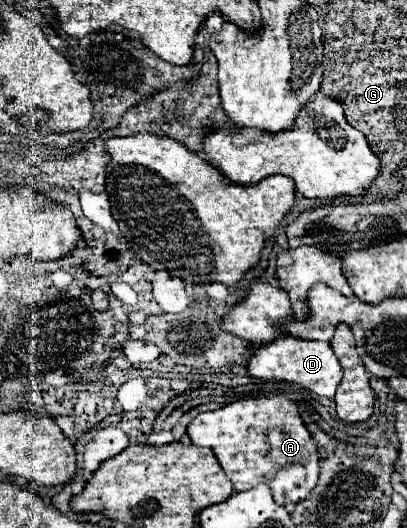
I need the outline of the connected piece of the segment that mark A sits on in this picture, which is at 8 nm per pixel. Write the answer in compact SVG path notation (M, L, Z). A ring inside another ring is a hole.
M237 400L219 410L197 414L187 426L195 446L213 450L235 492L267 484L279 506L303 502L319 476L317 444L307 432L293 400Z

